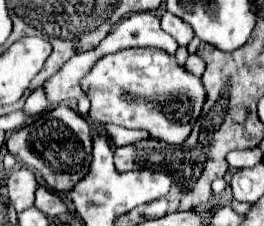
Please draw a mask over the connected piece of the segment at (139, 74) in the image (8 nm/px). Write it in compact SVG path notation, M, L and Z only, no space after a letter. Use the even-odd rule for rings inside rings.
M131 47L101 57L93 69L79 81L81 89L91 101L91 119L107 125L121 125L125 129L145 129L153 139L179 145L183 143L205 103L207 91L201 77L189 73L177 63L175 55L163 49Z

